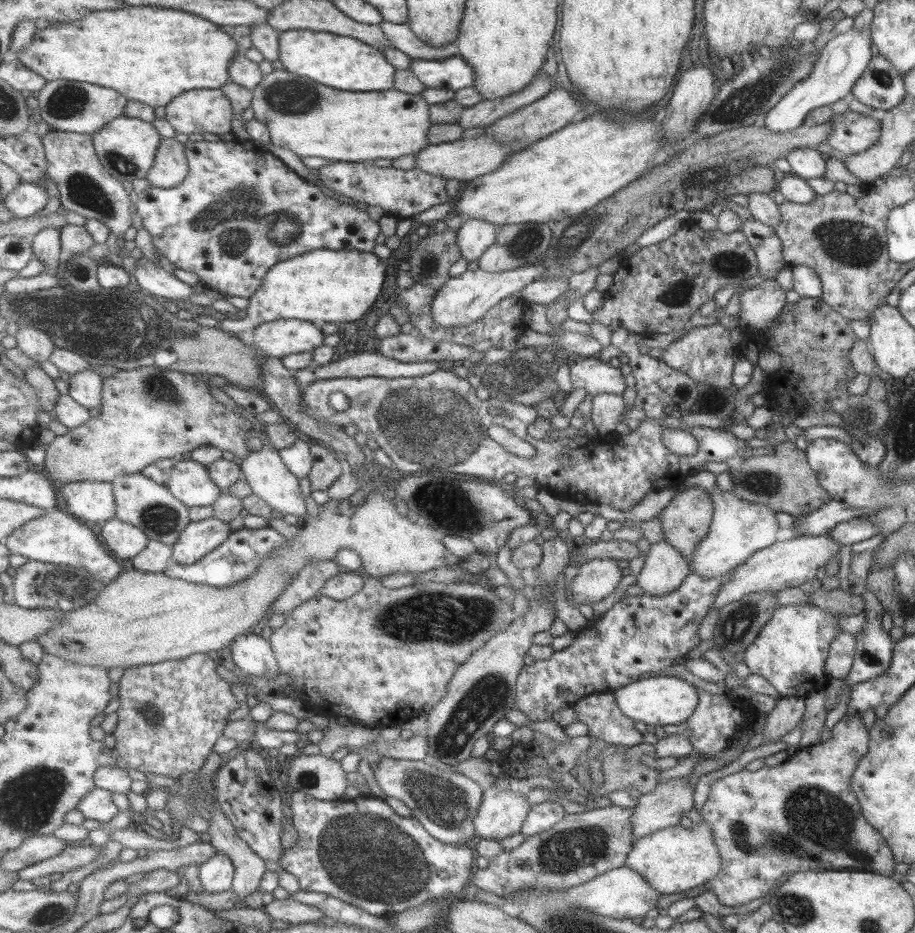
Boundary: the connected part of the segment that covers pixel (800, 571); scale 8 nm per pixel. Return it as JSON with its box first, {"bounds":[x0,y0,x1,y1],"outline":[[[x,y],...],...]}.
{"bounds":[710,534,840,610],"outline":[[[827,534],[799,535],[788,540],[775,541],[771,546],[754,552],[743,564],[731,571],[730,577],[720,586],[720,591],[715,595],[710,610],[719,610],[725,604],[739,600],[743,595],[752,592],[777,593],[797,585],[806,586],[812,578],[816,578],[816,570],[823,568],[832,556],[838,556],[839,547],[840,544]]]}

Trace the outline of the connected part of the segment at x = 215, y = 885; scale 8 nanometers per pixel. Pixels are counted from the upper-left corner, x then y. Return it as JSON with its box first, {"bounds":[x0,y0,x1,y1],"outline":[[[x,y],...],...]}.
{"bounds":[199,852,235,893],"outline":[[[217,852],[209,861],[199,866],[201,883],[207,893],[232,890],[235,880],[235,865],[225,853]]]}

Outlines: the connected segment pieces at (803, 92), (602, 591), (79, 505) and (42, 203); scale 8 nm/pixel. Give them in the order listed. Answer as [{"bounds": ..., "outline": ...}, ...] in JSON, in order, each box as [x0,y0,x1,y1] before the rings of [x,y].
[{"bounds":[764,29,871,132],"outline":[[[849,29],[843,34],[829,38],[818,50],[810,73],[797,81],[767,112],[764,125],[773,132],[793,130],[805,118],[809,110],[821,105],[831,105],[839,98],[849,98],[858,76],[865,70],[871,56],[870,29]]]},{"bounds":[569,557,622,606],"outline":[[[609,557],[592,558],[580,564],[569,588],[576,606],[591,605],[615,590],[622,578],[621,568],[615,561]]]},{"bounds":[60,480,117,522],"outline":[[[85,480],[70,482],[60,488],[67,512],[83,522],[107,522],[117,515],[117,502],[112,482]]]},{"bounds":[6,182,51,218],"outline":[[[32,182],[21,183],[6,198],[6,204],[13,216],[18,218],[27,218],[43,210],[49,204],[51,196],[47,194],[45,187],[39,187],[39,184]]]}]

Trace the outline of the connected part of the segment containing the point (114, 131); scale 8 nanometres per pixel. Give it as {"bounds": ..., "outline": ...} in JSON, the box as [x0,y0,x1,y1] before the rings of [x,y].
{"bounds":[93,114,162,185],"outline":[[[125,114],[118,116],[105,128],[93,134],[95,150],[104,167],[117,179],[129,185],[135,178],[146,178],[156,163],[162,136],[151,122],[131,118]]]}

